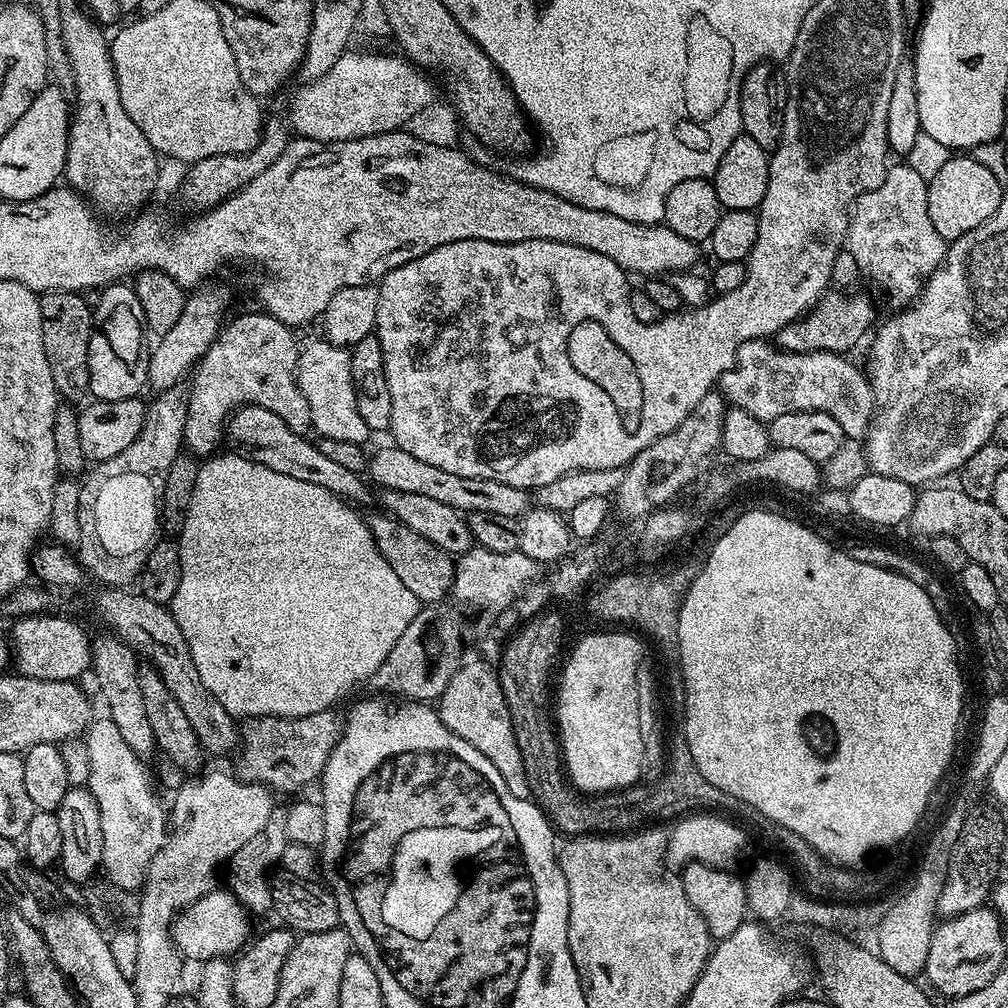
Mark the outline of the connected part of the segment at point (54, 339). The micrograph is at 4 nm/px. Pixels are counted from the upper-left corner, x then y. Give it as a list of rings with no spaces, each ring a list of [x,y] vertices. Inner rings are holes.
[[[49,290],[39,297],[40,338],[46,362],[50,364],[50,378],[56,387],[57,397],[75,402],[88,392],[88,333],[90,308],[84,305],[83,295],[75,292]]]

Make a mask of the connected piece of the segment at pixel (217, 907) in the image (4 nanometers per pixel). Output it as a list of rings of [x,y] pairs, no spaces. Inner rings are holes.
[[[217,886],[177,915],[172,926],[172,939],[180,949],[181,957],[188,959],[189,956],[201,962],[228,958],[231,952],[239,953],[249,943],[248,919],[250,913],[235,893],[227,887]]]

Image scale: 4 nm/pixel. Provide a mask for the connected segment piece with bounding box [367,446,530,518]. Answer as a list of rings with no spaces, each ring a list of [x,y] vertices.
[[[387,446],[374,451],[368,457],[367,475],[373,485],[378,484],[382,490],[398,490],[402,494],[427,494],[430,498],[438,498],[438,502],[446,502],[446,506],[454,506],[454,510],[463,512],[485,512],[486,514],[506,514],[506,518],[519,518],[530,507],[529,489],[518,486],[506,486],[506,482],[494,482],[482,478],[462,478],[458,474],[449,474],[438,466],[414,458],[414,454],[406,454],[406,450],[395,446]]]

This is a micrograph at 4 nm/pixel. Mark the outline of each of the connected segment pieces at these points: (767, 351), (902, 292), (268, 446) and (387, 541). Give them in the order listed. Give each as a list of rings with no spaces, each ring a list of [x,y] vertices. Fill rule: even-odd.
[[[764,338],[747,340],[738,346],[736,363],[720,377],[718,388],[729,405],[746,410],[761,422],[791,412],[830,412],[837,418],[844,418],[848,412],[848,400],[873,399],[872,387],[868,385],[865,373],[855,372],[844,360],[847,359],[838,352],[785,352]]]
[[[893,163],[878,190],[864,192],[848,217],[846,252],[896,306],[907,306],[920,294],[925,280],[944,261],[946,241],[934,230],[928,209],[928,181],[907,164]]]
[[[246,404],[236,409],[226,421],[226,436],[232,439],[233,449],[242,450],[243,455],[270,466],[270,470],[290,474],[290,478],[302,478],[302,482],[314,482],[314,486],[322,486],[342,500],[358,506],[368,500],[370,484],[361,473],[345,470],[343,466],[338,466],[338,462],[326,458],[326,454],[322,454],[311,439],[307,440],[307,435],[290,430],[290,426],[286,426],[278,414],[266,410],[261,404]]]
[[[381,514],[382,516],[368,516],[366,523],[382,558],[402,578],[402,586],[414,594],[421,605],[439,605],[444,595],[452,592],[452,583],[456,580],[456,565],[453,557],[447,552],[438,550],[434,542],[426,542],[422,534],[414,534],[406,526],[396,523],[392,516]]]

